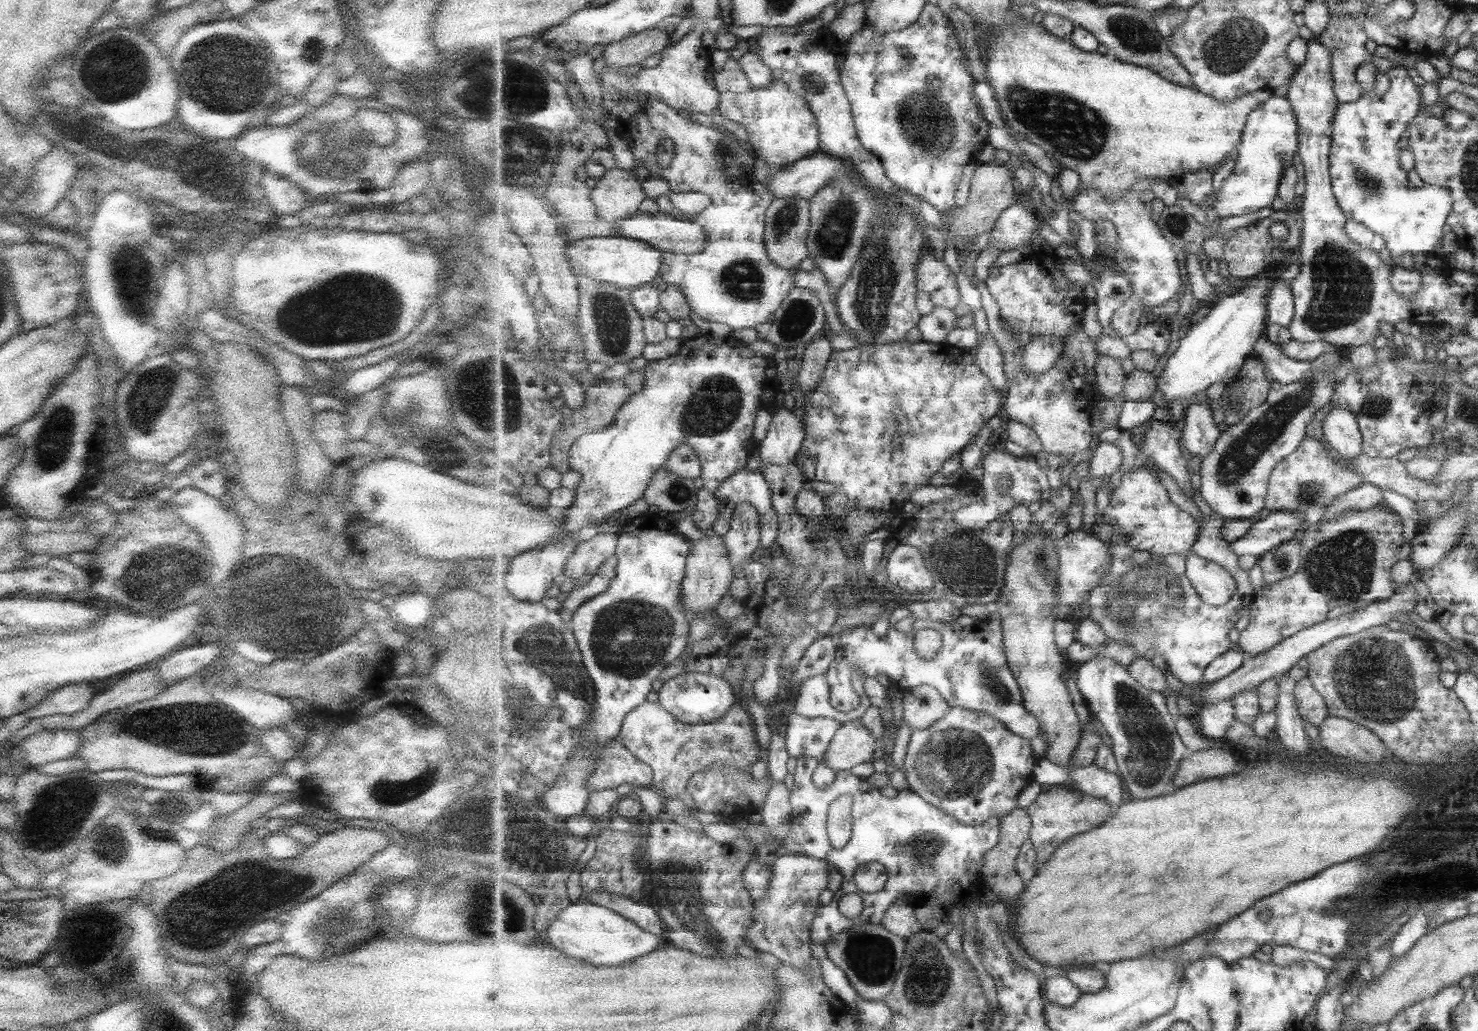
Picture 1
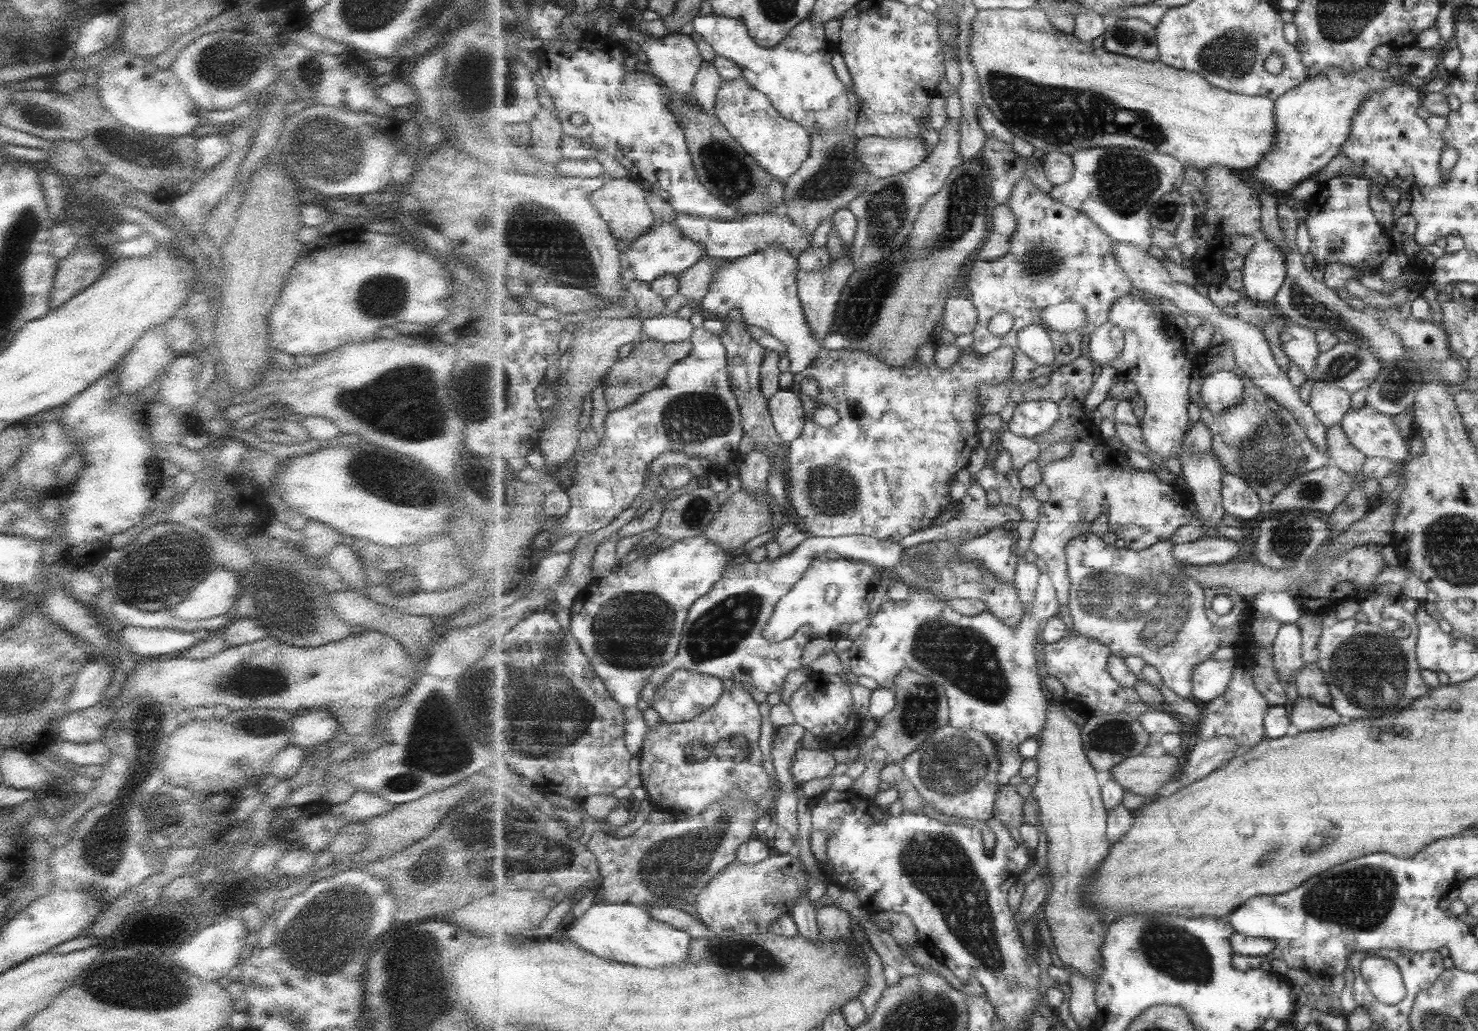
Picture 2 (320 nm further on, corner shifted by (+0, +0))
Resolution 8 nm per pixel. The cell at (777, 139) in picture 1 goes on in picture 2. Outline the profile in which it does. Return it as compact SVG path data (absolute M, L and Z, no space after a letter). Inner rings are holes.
M742 76L723 81L717 93L714 114L731 133L731 136L756 160L756 163L779 181L786 183L810 157L812 134L801 124L787 120L773 106L772 100L763 92L755 90Z

